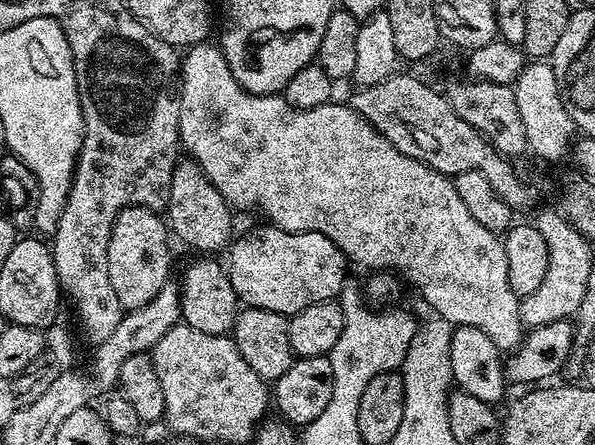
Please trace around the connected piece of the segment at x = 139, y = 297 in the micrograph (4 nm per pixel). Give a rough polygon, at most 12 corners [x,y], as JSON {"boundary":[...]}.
{"boundary":[[129,205],[108,239],[108,279],[123,310],[171,280],[172,237]]}

